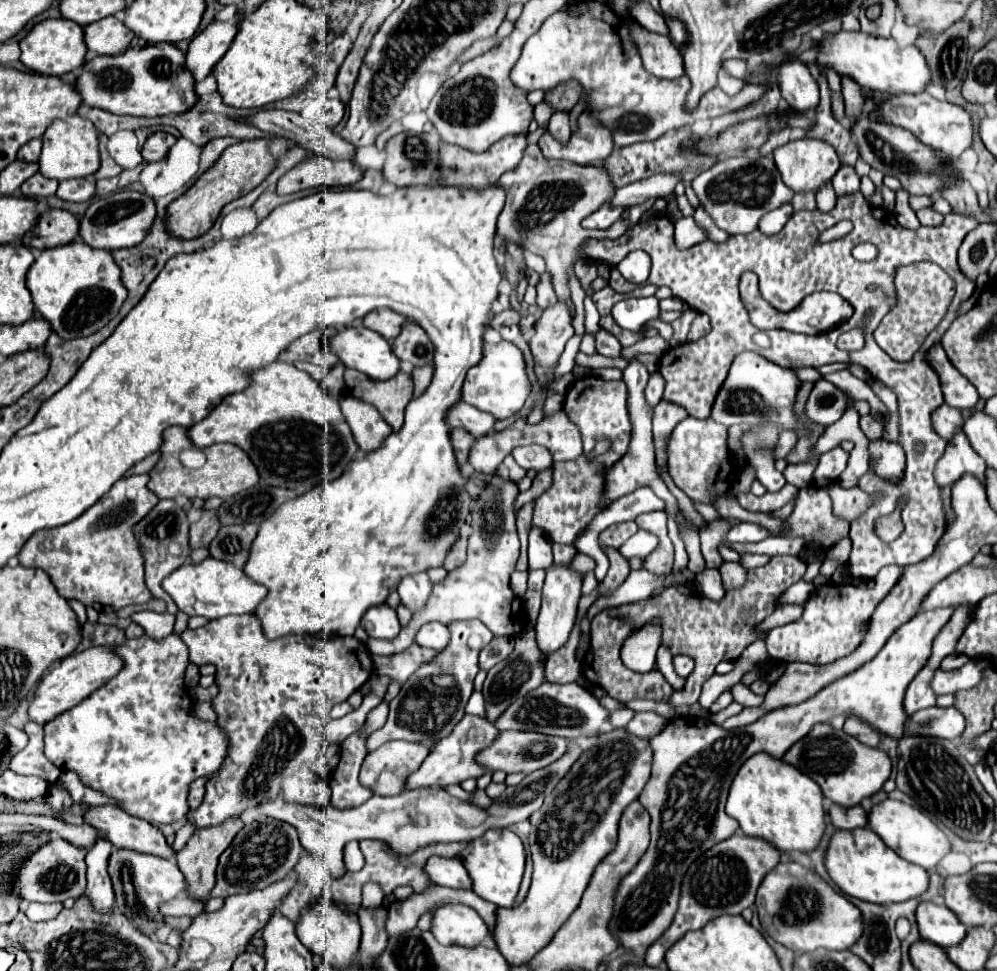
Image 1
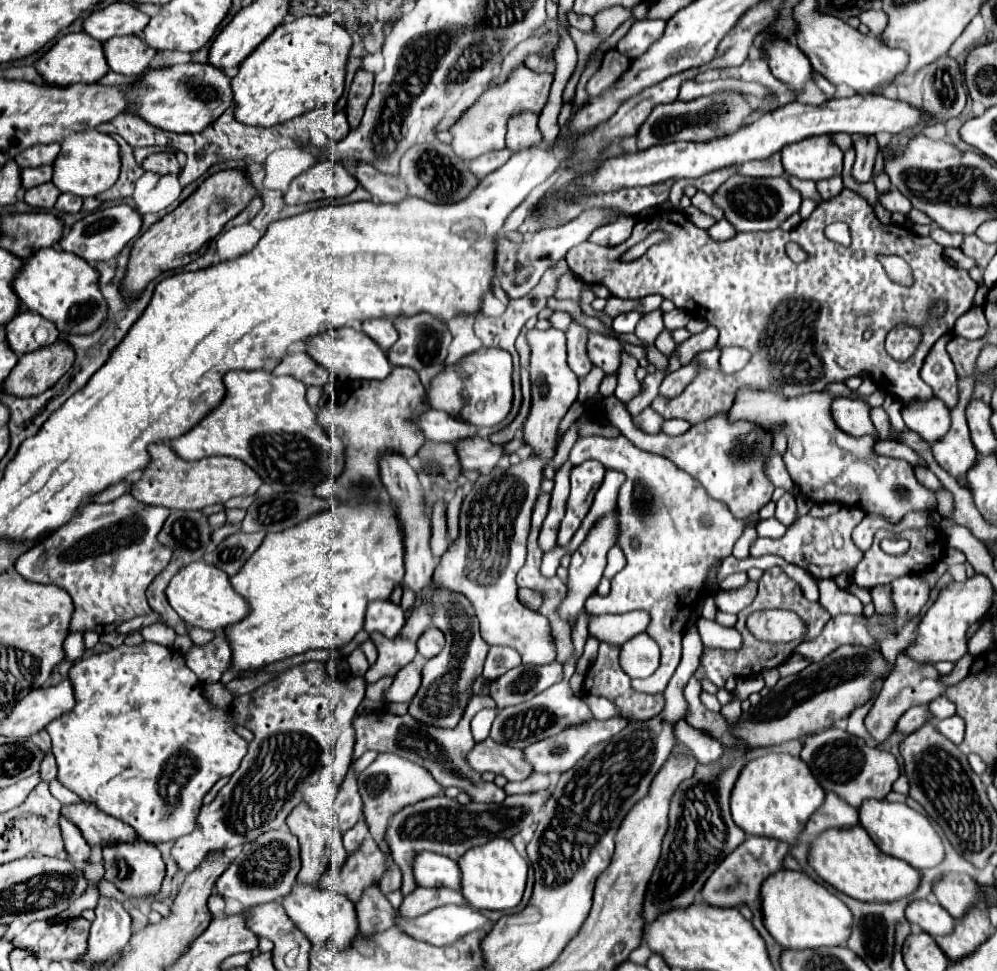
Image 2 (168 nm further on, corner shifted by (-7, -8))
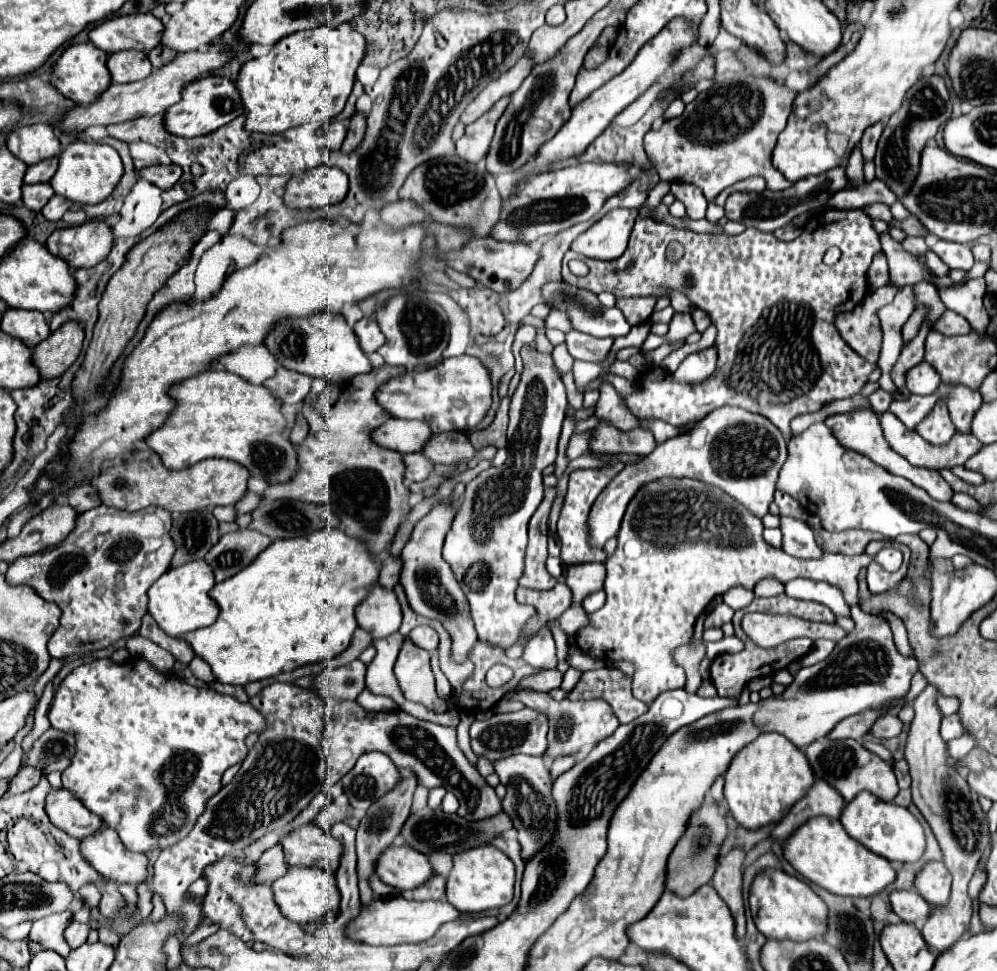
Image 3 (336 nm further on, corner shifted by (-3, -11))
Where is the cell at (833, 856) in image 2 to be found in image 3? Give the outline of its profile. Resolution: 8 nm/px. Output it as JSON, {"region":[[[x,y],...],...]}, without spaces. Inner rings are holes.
{"region":[[[811,817],[811,821],[805,821],[793,837],[787,837],[783,843],[783,857],[793,865],[793,869],[797,873],[801,873],[805,879],[813,881],[815,885],[835,893],[835,895],[853,895],[853,897],[867,897],[873,893],[879,893],[881,889],[885,889],[891,881],[895,881],[895,869],[893,865],[881,857],[875,855],[873,851],[869,851],[867,847],[863,847],[861,843],[857,843],[855,839],[851,839],[845,831],[843,825],[835,819],[829,817]]]}

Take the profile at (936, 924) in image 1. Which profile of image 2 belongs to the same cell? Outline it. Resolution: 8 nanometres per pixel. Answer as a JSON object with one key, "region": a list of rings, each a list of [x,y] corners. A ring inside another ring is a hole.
{"region":[[[913,900],[907,906],[907,920],[911,924],[921,926],[923,932],[931,934],[933,938],[949,936],[957,924],[955,918],[947,914],[947,910],[943,910],[937,902],[929,902],[929,900]]]}

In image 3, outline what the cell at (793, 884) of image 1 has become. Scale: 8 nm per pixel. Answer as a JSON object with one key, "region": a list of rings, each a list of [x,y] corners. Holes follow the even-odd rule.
{"region":[[[767,867],[755,875],[749,889],[749,909],[757,929],[767,939],[777,941],[821,939],[823,929],[827,927],[827,905],[823,903],[823,899],[805,881],[773,867]]]}

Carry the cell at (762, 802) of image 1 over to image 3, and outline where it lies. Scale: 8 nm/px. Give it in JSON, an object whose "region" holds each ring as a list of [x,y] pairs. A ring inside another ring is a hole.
{"region":[[[763,733],[757,737],[757,741],[747,745],[747,749],[741,749],[731,761],[723,779],[725,801],[735,821],[745,829],[759,829],[777,823],[783,809],[795,805],[815,781],[805,753],[779,733]]]}

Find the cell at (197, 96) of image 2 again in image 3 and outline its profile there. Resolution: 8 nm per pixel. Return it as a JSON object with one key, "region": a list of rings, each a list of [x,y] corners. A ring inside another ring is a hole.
{"region":[[[203,77],[203,81],[195,81],[195,85],[187,85],[183,89],[183,97],[179,103],[171,105],[165,115],[165,129],[179,137],[201,137],[209,135],[221,125],[227,125],[235,117],[243,115],[245,107],[235,87],[235,81],[229,77]]]}

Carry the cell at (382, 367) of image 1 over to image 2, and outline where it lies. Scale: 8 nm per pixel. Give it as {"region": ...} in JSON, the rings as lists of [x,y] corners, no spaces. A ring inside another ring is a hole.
{"region":[[[353,328],[325,330],[323,334],[309,338],[307,352],[315,362],[325,366],[333,376],[341,380],[385,380],[393,372],[387,352],[379,344],[375,344],[365,332],[357,332]]]}

